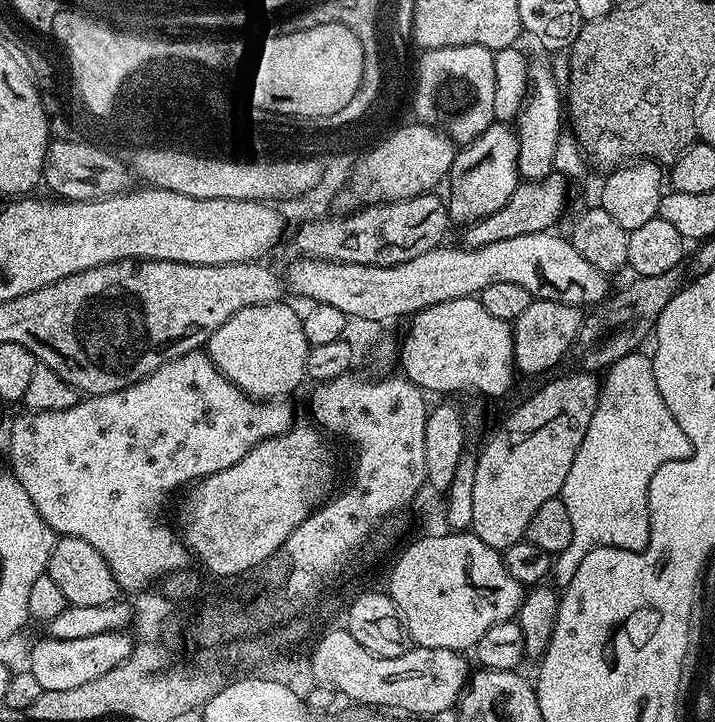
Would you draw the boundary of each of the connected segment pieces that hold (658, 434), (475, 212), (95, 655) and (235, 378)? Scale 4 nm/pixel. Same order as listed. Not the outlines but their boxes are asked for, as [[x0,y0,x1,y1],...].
[[551,350,692,586],[446,122,522,226],[30,631,134,692],[206,302,309,402]]

